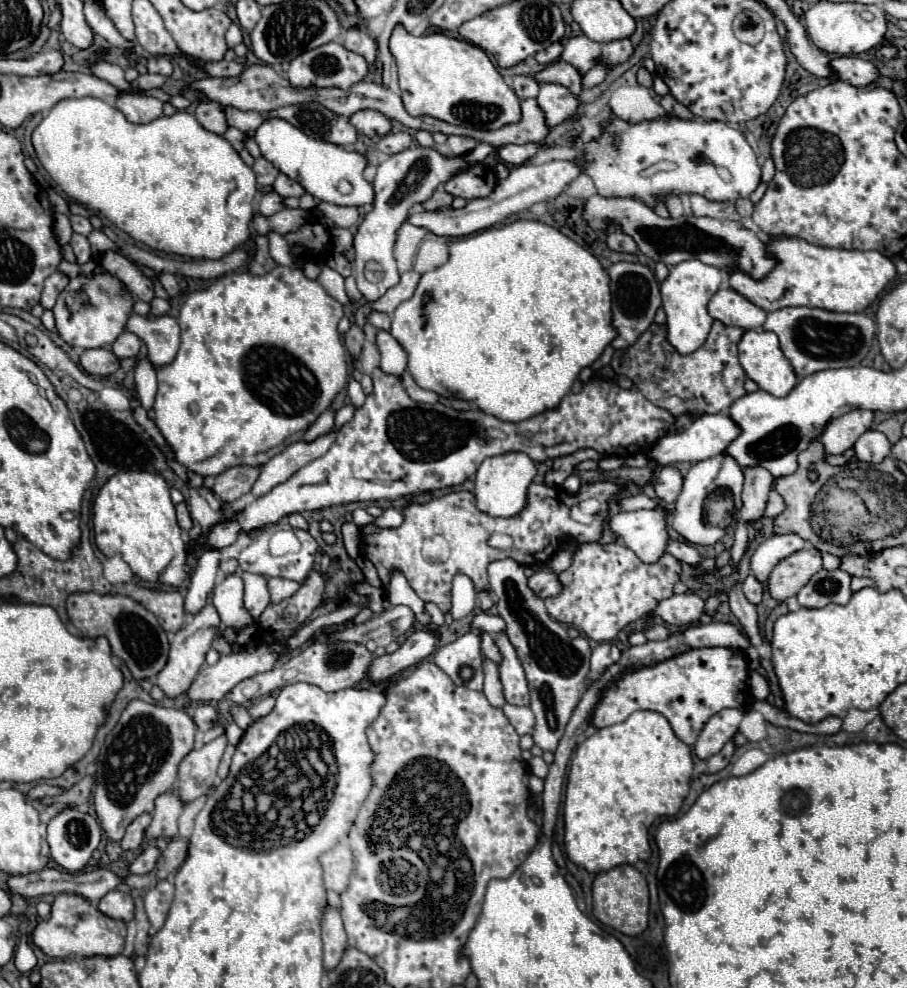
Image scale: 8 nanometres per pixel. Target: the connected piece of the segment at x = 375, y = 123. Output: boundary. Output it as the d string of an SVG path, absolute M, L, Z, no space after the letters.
M358 111L350 117L350 123L366 137L384 137L392 131L392 121L378 111Z

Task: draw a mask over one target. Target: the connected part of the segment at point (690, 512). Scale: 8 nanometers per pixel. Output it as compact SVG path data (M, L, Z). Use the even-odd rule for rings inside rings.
M716 455L696 463L684 477L684 487L674 503L672 527L690 545L716 545L730 529L734 515L734 501L742 493L742 469L728 455Z

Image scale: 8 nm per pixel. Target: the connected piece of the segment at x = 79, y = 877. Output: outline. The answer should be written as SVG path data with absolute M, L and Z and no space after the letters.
M42 869L36 873L10 877L8 887L12 895L22 895L28 899L36 899L40 895L56 895L56 893L76 893L86 897L90 903L98 903L108 891L116 889L120 879L116 873L108 869L80 871L80 873L64 873L58 869Z

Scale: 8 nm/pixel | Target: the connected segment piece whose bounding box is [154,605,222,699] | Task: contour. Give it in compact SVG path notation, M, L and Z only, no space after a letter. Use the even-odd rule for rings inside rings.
M206 605L188 625L184 625L184 627L176 633L176 637L174 637L172 643L170 643L168 663L166 663L166 667L162 669L162 673L158 673L158 677L154 677L154 683L164 691L166 697L174 699L174 697L182 695L182 693L190 687L190 683L194 681L194 677L198 675L198 671L200 671L202 663L204 663L204 657L206 657L208 649L212 647L212 641L214 641L216 633L220 631L220 625L222 625L222 623L220 623L220 617L218 617L214 605Z

